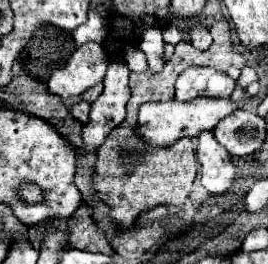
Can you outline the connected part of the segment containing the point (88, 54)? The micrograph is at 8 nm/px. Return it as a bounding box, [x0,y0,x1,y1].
[48,41,108,97]

